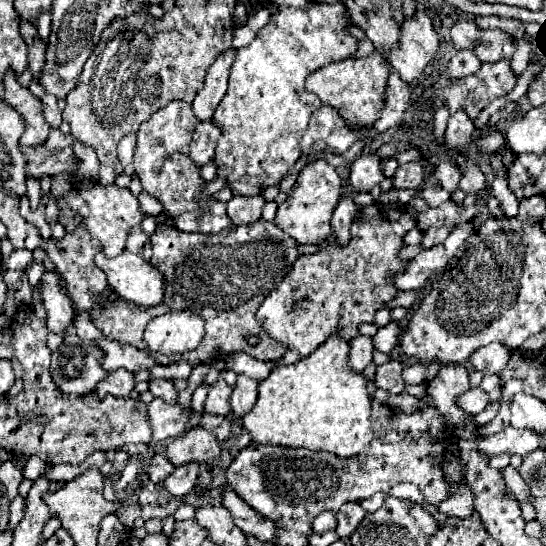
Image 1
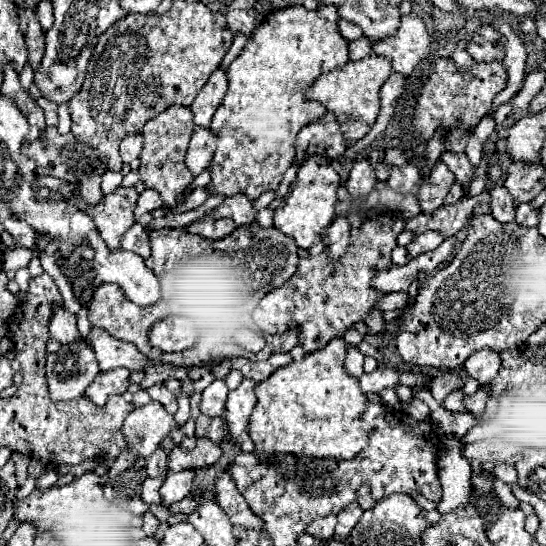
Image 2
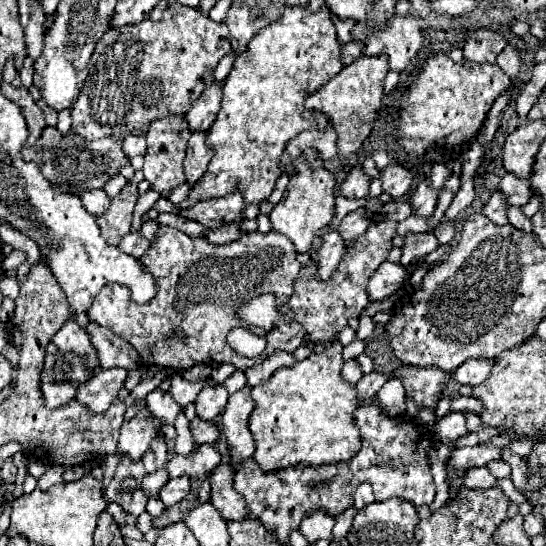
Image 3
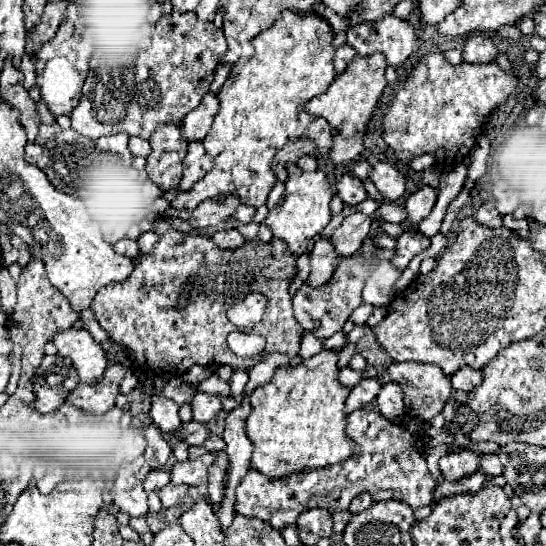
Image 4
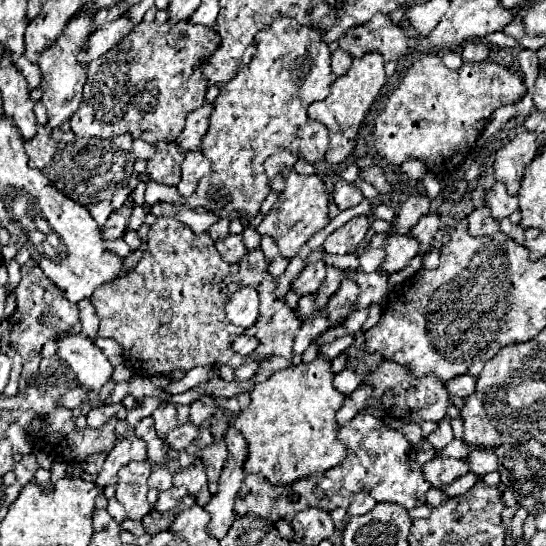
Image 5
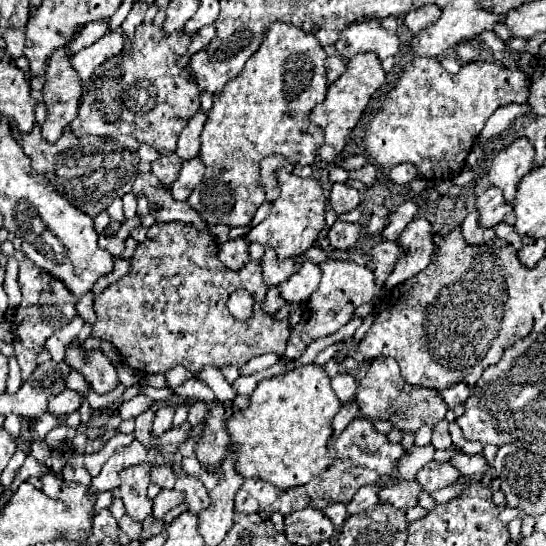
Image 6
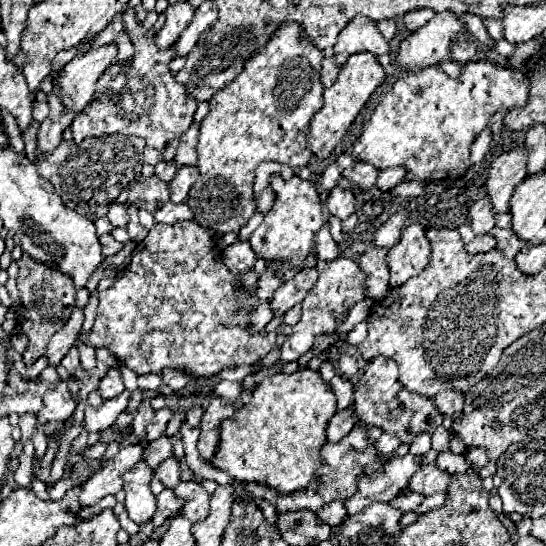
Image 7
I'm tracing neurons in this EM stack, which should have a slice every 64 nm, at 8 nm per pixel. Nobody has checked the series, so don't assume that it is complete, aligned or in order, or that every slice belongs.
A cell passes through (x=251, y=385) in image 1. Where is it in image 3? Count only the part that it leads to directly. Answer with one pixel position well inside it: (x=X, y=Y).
(x=235, y=418)

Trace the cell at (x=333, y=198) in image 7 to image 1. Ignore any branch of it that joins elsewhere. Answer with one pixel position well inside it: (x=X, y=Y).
(x=368, y=171)

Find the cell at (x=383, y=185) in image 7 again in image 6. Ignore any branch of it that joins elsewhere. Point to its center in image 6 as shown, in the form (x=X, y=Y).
(x=405, y=173)

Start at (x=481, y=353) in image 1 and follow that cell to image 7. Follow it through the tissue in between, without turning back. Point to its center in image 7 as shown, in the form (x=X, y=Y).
(x=448, y=402)

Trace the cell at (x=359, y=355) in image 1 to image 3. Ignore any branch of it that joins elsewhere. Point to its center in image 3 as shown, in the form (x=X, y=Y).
(x=351, y=372)

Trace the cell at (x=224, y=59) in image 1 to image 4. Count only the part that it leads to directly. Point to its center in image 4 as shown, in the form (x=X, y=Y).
(x=197, y=123)

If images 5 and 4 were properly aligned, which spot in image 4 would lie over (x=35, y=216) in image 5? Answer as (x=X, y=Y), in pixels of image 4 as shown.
(x=35, y=216)

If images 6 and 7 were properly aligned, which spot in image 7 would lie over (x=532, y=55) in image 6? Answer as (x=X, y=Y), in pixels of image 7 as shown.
(x=532, y=55)

